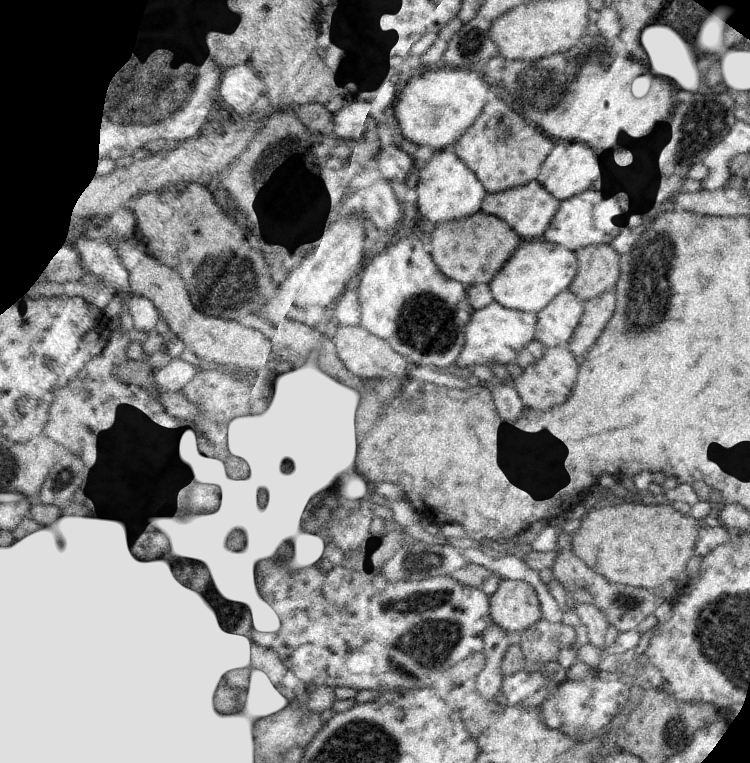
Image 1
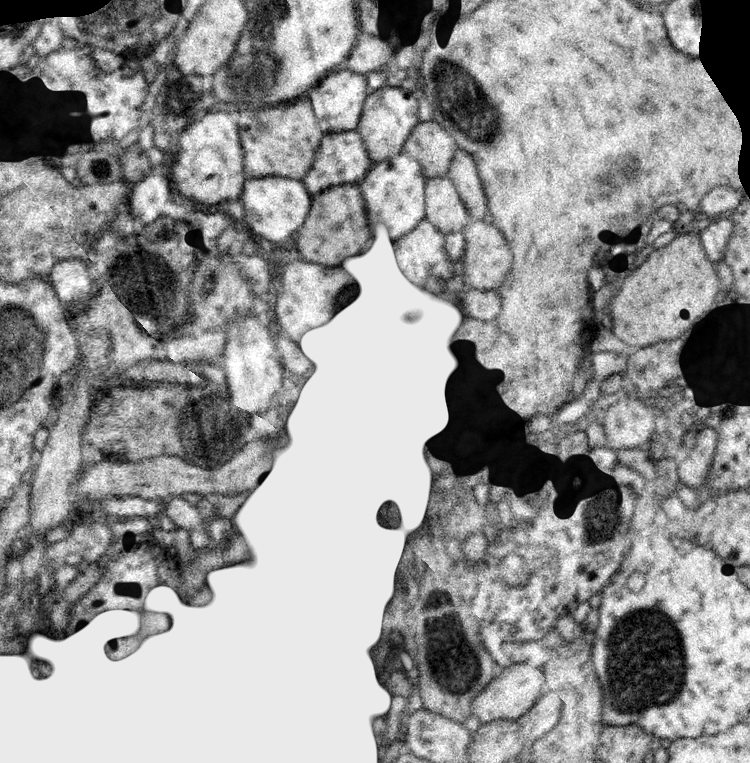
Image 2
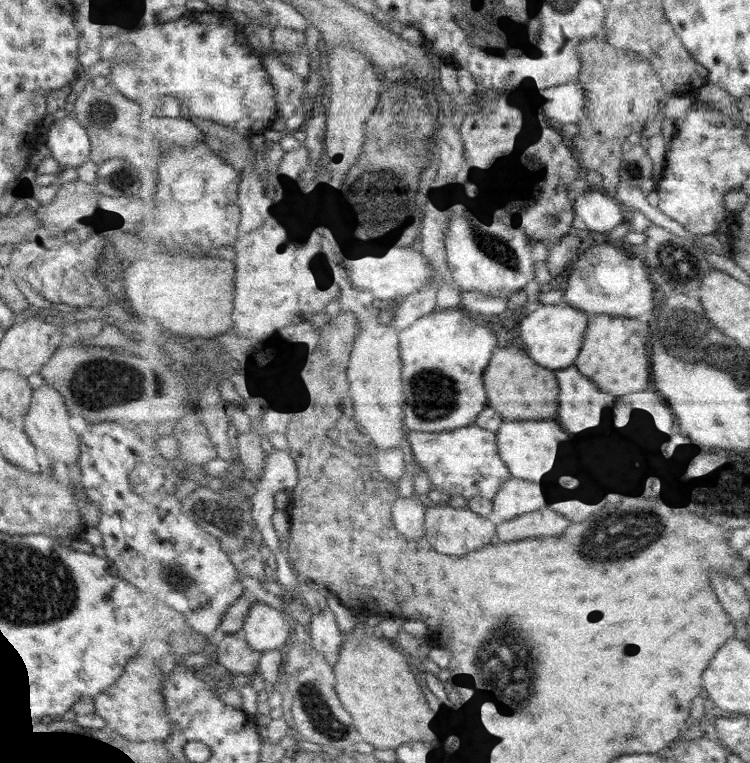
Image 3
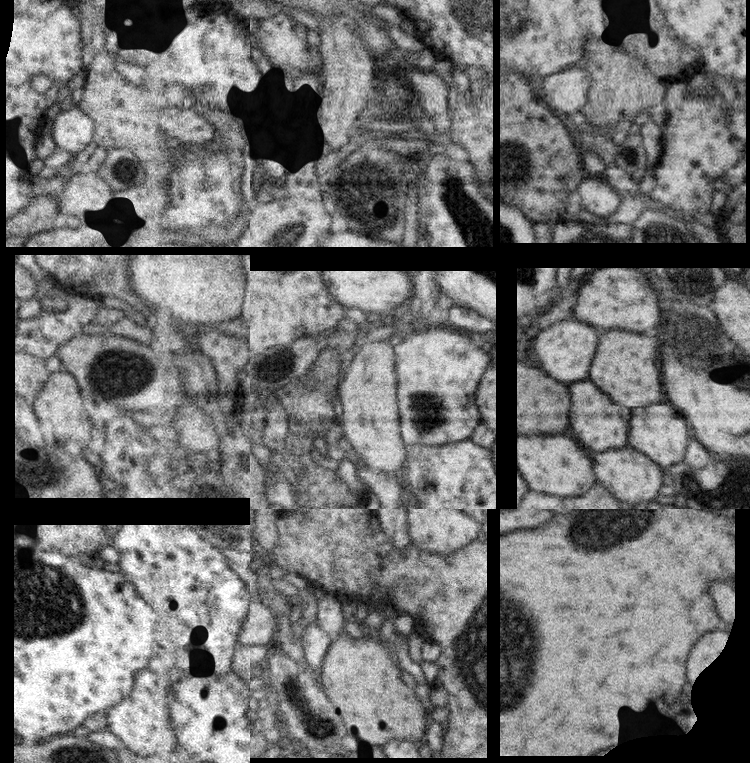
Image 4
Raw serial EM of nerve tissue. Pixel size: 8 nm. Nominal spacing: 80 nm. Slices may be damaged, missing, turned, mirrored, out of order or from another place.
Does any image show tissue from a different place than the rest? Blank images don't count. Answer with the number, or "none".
none

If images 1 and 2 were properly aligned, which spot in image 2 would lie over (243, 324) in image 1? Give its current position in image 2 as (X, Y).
(251, 439)

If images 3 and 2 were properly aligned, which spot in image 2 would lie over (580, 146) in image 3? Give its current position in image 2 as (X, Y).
(88, 227)

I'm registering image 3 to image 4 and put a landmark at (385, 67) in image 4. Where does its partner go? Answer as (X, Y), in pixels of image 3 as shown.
(392, 74)

